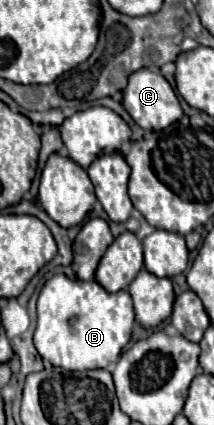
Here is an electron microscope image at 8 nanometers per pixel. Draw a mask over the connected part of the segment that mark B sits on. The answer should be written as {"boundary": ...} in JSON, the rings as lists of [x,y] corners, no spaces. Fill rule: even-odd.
{"boundary":[[[64,274],[50,278],[38,296],[38,324],[34,346],[44,360],[68,372],[110,368],[128,344],[134,326],[134,308],[128,292],[108,294],[98,282],[70,280]],[[76,318],[72,324],[70,320]]]}

